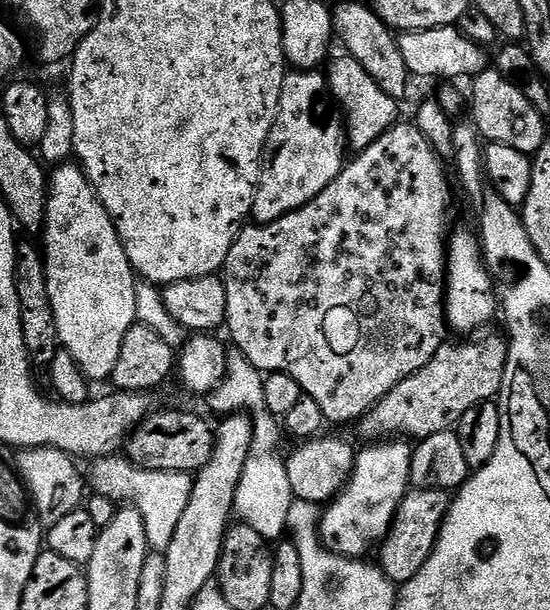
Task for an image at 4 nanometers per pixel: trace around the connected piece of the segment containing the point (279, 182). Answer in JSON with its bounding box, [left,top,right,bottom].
[251,69,347,224]

